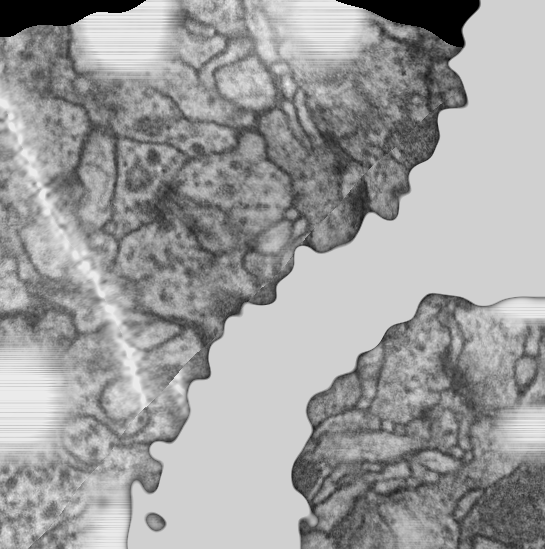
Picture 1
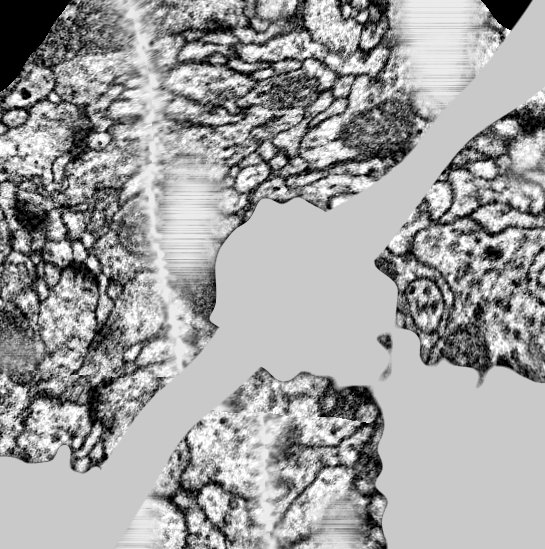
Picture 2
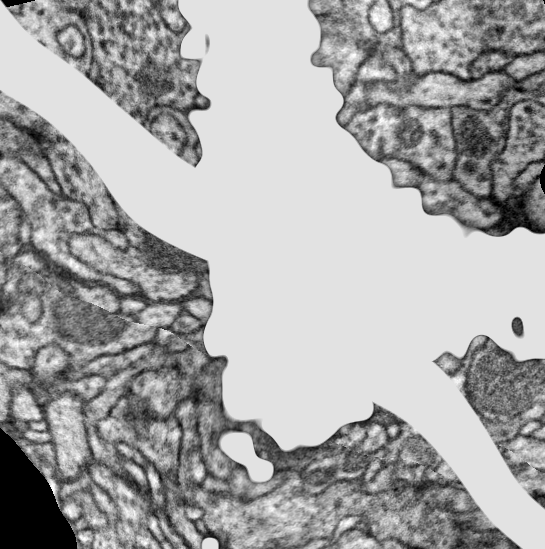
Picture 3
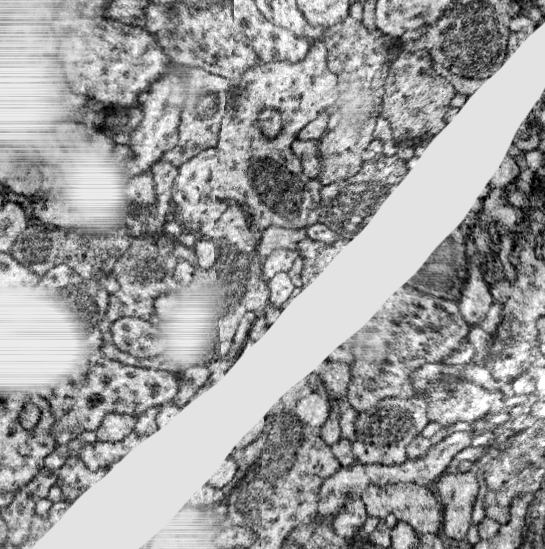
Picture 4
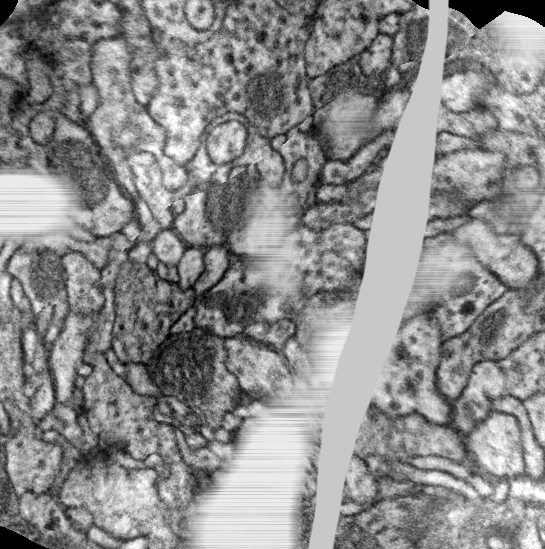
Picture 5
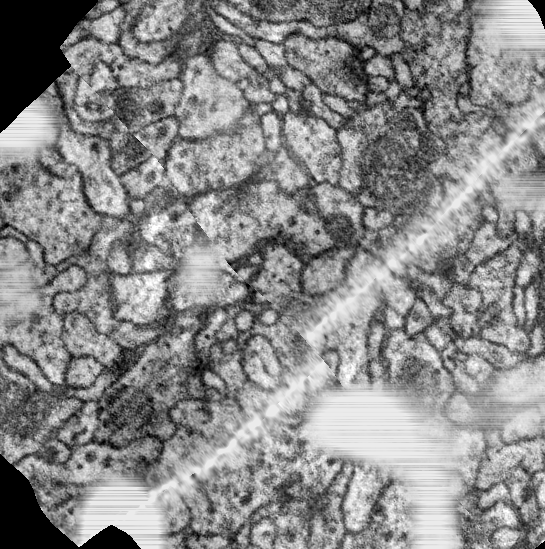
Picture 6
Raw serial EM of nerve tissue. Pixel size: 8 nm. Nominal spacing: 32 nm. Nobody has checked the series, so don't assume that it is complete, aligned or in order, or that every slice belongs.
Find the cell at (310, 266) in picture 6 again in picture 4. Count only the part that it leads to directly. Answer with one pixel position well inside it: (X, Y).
(273, 238)

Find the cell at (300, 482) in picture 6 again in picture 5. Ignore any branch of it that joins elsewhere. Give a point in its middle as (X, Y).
(257, 64)

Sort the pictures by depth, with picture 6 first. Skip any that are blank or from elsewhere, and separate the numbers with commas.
6, 3, 5, 1, 2, 4

